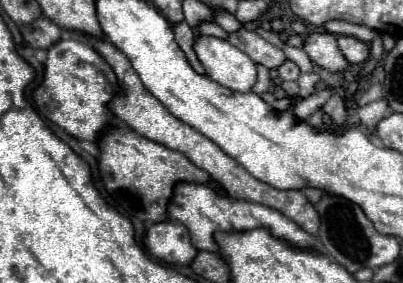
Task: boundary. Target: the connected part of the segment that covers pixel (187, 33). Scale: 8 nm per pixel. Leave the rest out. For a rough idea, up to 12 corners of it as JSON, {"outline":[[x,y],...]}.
{"outline":[[182,21],[174,25],[174,35],[190,65],[204,73],[194,53],[194,29]]}

